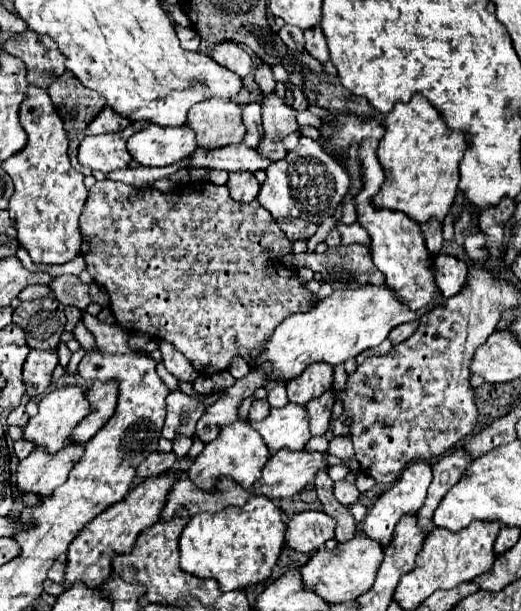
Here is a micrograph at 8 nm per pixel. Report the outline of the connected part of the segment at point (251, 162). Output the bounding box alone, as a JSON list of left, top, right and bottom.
[191,143,273,173]

